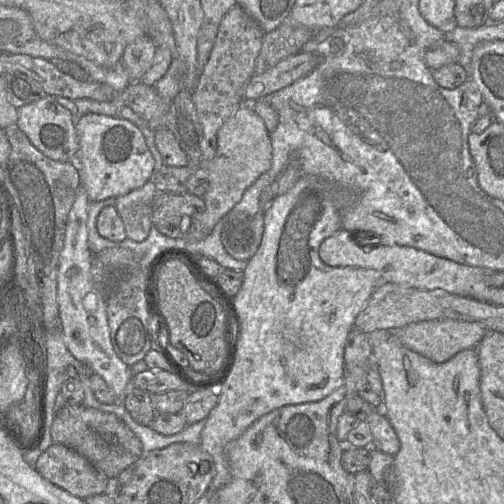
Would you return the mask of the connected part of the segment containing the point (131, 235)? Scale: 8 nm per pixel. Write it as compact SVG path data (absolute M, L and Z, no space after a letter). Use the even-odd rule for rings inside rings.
M149 180L142 187L116 198L115 208L123 221L126 238L136 242L147 238L152 226L152 201L156 191L156 184Z

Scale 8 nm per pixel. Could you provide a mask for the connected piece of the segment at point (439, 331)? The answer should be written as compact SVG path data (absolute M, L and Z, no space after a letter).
M442 319L411 323L396 330L395 334L406 348L435 363L443 363L462 350L476 349L488 331L492 330L487 329L483 324L478 322Z

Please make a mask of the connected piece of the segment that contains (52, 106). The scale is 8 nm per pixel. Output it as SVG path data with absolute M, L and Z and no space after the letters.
M55 96L45 97L26 104L18 109L17 126L26 135L32 145L46 157L58 162L75 162L79 141L74 115L61 106Z

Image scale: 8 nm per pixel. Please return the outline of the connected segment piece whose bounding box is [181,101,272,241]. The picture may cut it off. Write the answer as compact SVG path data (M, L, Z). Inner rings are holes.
M242 101L219 129L216 154L206 165L209 185L202 197L205 202L205 212L200 220L196 219L194 230L181 239L198 241L206 237L221 218L241 200L245 190L270 168L271 160L270 133L262 118L255 112L253 103Z

